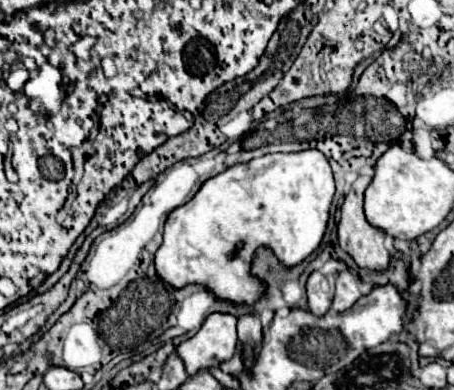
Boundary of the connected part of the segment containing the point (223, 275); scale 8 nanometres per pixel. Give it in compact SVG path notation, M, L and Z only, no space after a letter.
M307 149L307 151L299 151L299 153L271 153L271 155L263 155L263 157L257 157L249 163L239 163L239 165L233 165L229 167L227 171L207 179L203 183L203 187L197 191L197 195L185 203L183 207L177 207L165 221L165 233L163 233L163 245L159 247L159 251L155 253L155 271L157 271L157 277L171 285L173 289L181 289L185 285L201 285L205 287L207 291L211 291L215 295L215 299L219 301L229 301L231 305L247 305L251 307L255 301L259 301L263 295L265 295L265 289L267 285L253 277L251 275L251 263L253 263L253 255L259 247L267 247L273 251L273 255L279 259L279 263L287 269L299 265L301 261L305 261L319 245L321 245L321 239L325 235L325 229L327 229L327 221L329 221L329 209L331 209L331 201L333 201L333 195L335 195L335 181L333 181L333 173L331 173L331 165L329 161L325 159L325 155L321 151L315 151L315 149Z

